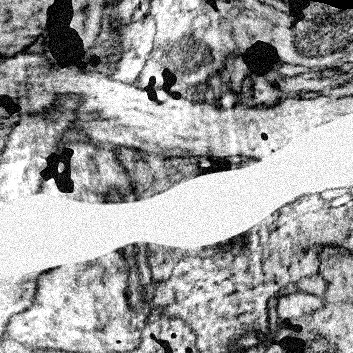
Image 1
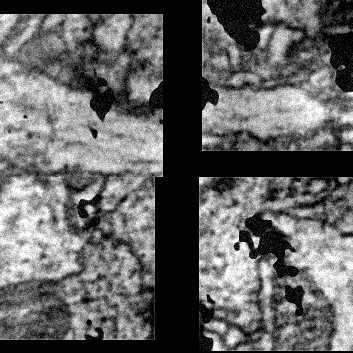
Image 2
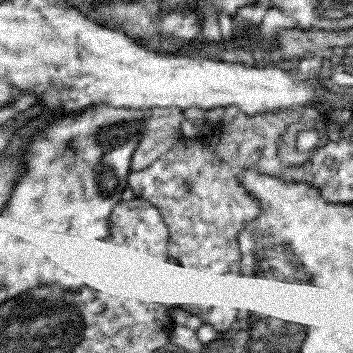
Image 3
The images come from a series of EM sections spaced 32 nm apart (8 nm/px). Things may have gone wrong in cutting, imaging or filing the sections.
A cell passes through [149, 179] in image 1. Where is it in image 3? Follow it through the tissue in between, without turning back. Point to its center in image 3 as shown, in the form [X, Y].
[161, 130]

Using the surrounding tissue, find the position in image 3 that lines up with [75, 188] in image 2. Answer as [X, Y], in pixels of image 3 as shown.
[106, 150]

